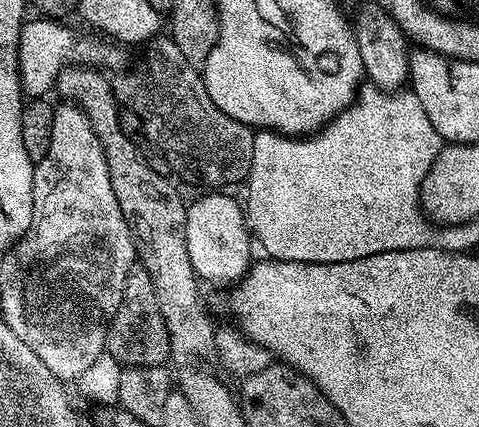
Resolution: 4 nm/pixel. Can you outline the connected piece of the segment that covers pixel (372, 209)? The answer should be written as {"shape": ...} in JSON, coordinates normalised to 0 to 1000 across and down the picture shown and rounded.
{"shape":[[[777,194],[756,197],[745,213],[743,232],[672,302],[662,304],[658,316],[639,316],[630,323],[608,321],[572,311],[568,302],[530,309],[524,400],[516,417],[520,445],[511,452],[511,471],[507,461],[511,515],[520,529],[526,562],[534,571],[537,564],[545,571],[545,583],[553,590],[547,595],[555,604],[574,611],[605,611],[608,616],[666,616],[668,621],[766,607],[766,597],[791,597],[808,588],[908,583],[912,543],[921,529],[906,527],[879,489],[879,431],[891,400],[900,400],[900,382],[908,382],[923,337],[916,307],[908,307],[900,279],[891,279],[891,260],[883,260],[883,241],[875,241],[875,232],[860,213],[814,213],[795,208]]]}

